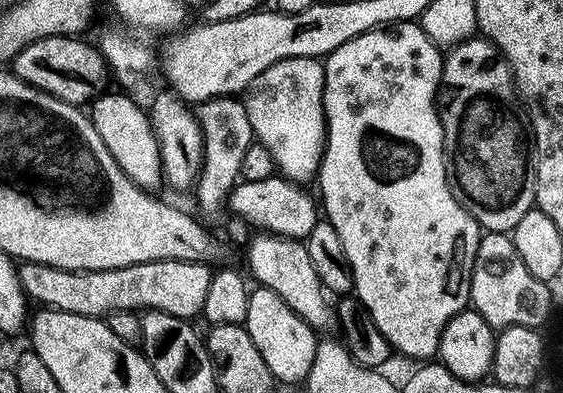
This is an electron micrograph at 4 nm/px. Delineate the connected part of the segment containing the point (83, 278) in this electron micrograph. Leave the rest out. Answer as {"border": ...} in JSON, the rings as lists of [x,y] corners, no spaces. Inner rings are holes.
{"border":[[[25,261],[18,270],[24,293],[39,307],[100,319],[119,311],[146,310],[195,319],[202,314],[205,294],[209,292],[212,270],[207,267],[201,261],[146,261],[120,269],[73,271]]]}

